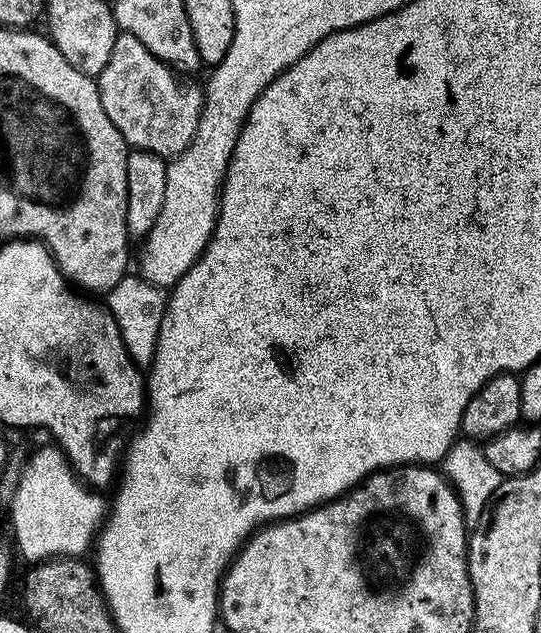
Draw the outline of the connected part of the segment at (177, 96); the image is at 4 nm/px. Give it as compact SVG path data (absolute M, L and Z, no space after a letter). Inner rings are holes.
M126 32L118 35L108 63L96 82L104 111L129 148L171 159L191 143L203 109L205 90L200 83L186 87L175 78L174 69L155 57L136 37Z

